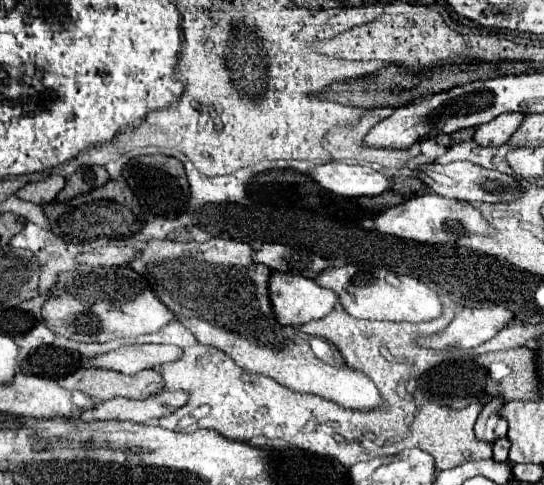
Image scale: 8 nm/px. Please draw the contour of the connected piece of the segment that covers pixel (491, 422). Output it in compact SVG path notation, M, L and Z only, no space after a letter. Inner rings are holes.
M492 400L482 408L482 412L480 412L480 416L478 416L476 424L474 424L474 432L476 432L478 440L494 444L498 438L506 436L508 424L498 416L500 406L502 406L500 400Z

